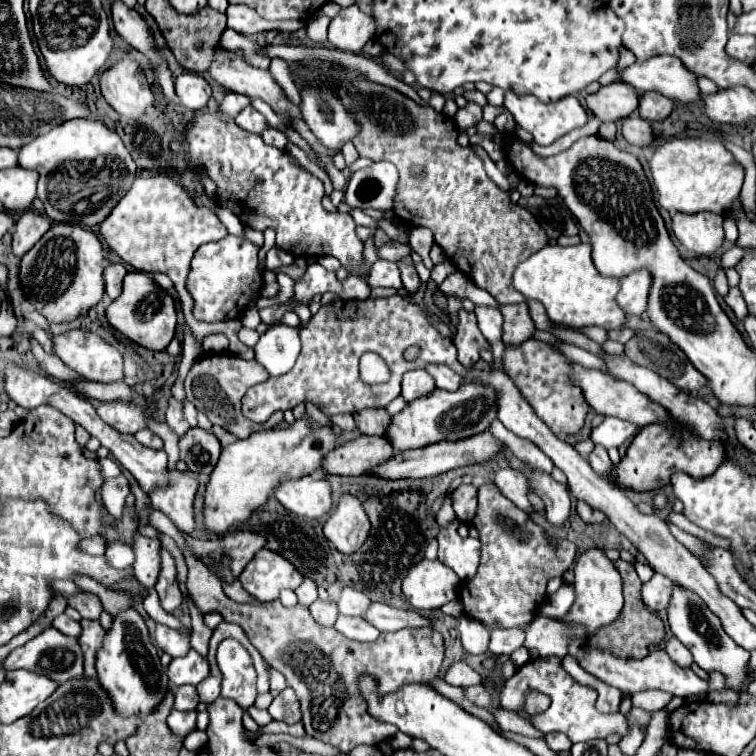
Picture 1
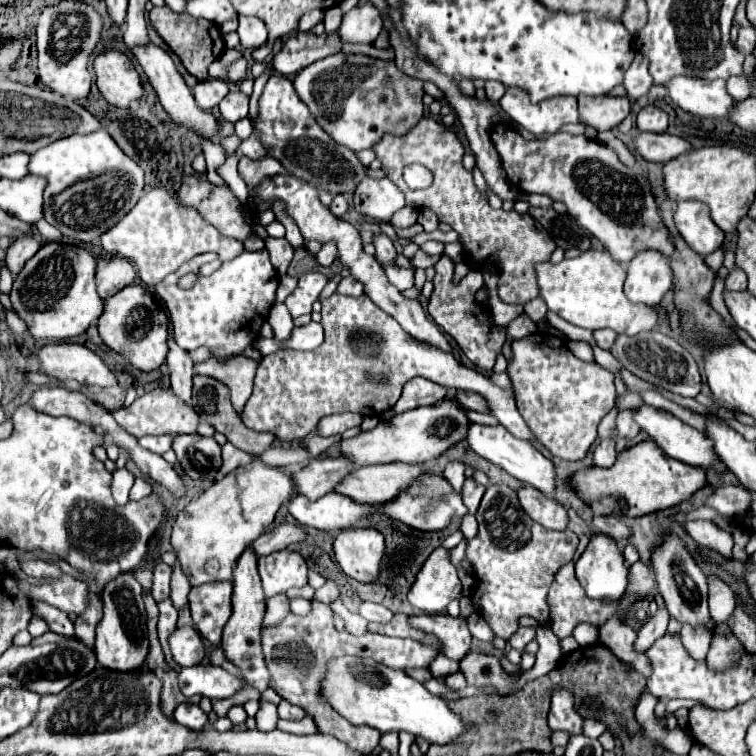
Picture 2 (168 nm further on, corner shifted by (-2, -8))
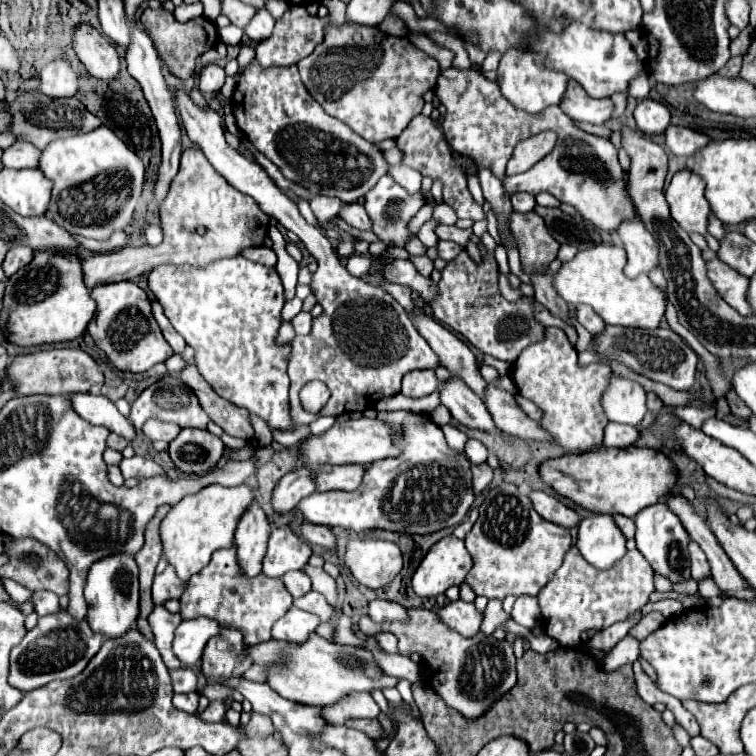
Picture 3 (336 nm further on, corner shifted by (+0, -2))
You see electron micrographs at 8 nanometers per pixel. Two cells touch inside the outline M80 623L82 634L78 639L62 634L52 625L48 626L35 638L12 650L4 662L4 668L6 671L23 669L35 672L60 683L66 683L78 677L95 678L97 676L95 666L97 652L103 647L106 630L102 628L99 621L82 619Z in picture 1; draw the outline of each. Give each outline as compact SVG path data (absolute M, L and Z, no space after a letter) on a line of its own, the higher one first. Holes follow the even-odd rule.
M84 620L80 621L82 634L78 641L84 655L84 672L82 678L95 678L97 676L95 661L97 652L103 647L103 639L106 630L102 628L99 621Z
M50 625L23 646L12 650L4 662L4 668L6 668L6 671L23 669L48 676L48 678L60 683L66 683L82 677L84 655L77 638L62 634L57 628Z

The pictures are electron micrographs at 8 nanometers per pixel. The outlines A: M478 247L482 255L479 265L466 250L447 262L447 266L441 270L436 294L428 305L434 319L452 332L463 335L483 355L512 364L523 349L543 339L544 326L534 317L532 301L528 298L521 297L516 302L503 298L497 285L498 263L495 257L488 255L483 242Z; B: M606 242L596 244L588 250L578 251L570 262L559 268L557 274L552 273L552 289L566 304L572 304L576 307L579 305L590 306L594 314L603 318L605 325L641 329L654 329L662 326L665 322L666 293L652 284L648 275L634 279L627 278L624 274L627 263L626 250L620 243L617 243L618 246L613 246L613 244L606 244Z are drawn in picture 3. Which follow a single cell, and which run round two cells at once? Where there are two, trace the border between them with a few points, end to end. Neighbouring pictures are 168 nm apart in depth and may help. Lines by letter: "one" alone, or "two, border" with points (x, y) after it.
A: one
B: one

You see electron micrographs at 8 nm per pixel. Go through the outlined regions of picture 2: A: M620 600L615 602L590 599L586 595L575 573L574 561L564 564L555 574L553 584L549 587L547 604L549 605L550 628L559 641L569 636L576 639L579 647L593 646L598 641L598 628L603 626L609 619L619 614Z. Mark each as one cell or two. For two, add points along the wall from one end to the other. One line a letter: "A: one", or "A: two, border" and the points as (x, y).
A: two, border (597, 628), (592, 623), (582, 621), (572, 630), (572, 634)

